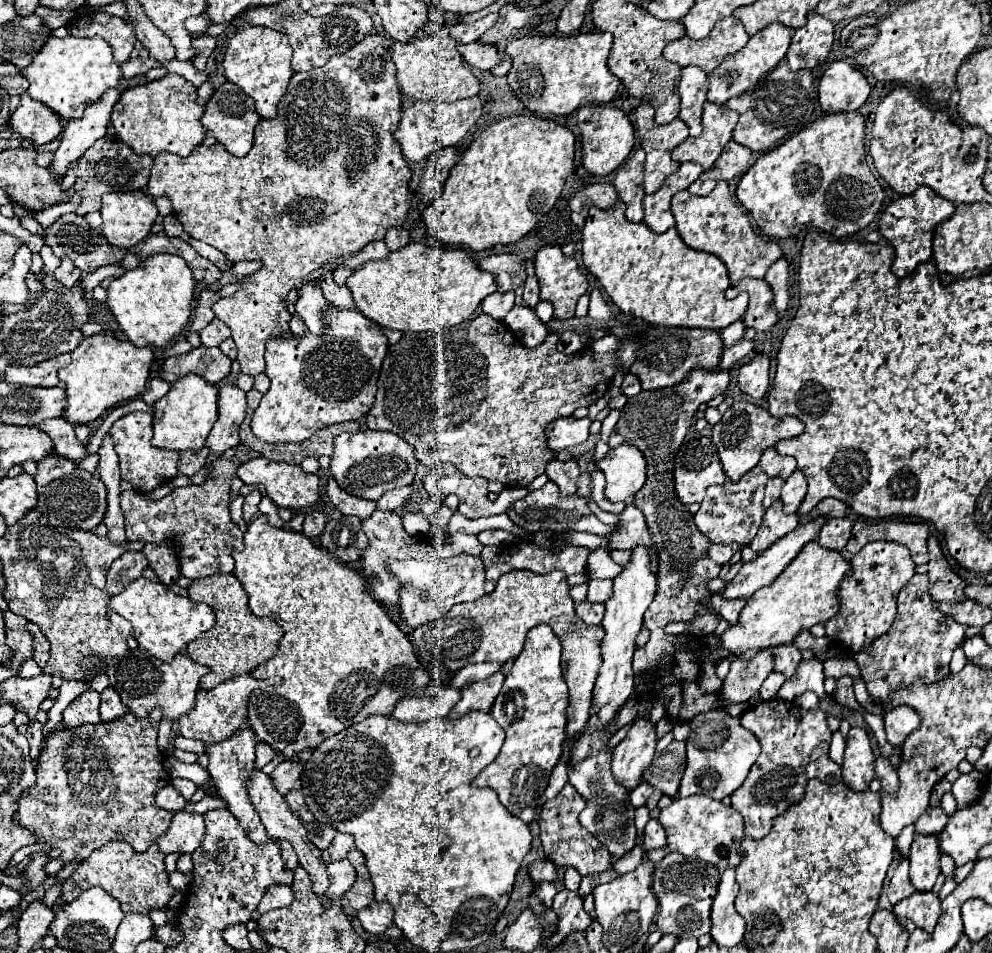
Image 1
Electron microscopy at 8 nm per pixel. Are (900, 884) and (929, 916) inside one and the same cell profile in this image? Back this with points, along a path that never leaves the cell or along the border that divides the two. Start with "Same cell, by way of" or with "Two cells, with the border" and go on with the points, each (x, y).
Two cells, with the border (893, 907), (895, 907), (899, 902), (901, 902), (901, 900), (910, 898), (916, 891)

